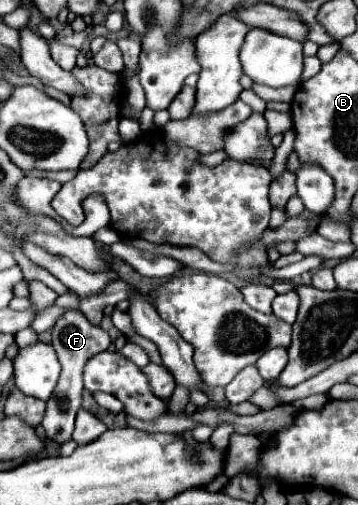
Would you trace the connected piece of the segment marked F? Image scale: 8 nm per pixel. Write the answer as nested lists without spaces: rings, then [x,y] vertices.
[[[66,311],[52,329],[52,347],[56,349],[58,361],[62,365],[62,375],[52,391],[52,397],[46,403],[46,413],[42,419],[42,427],[46,435],[58,443],[66,443],[72,437],[74,417],[82,405],[82,373],[86,363],[96,355],[110,347],[110,335],[102,329],[92,325],[80,311]]]

